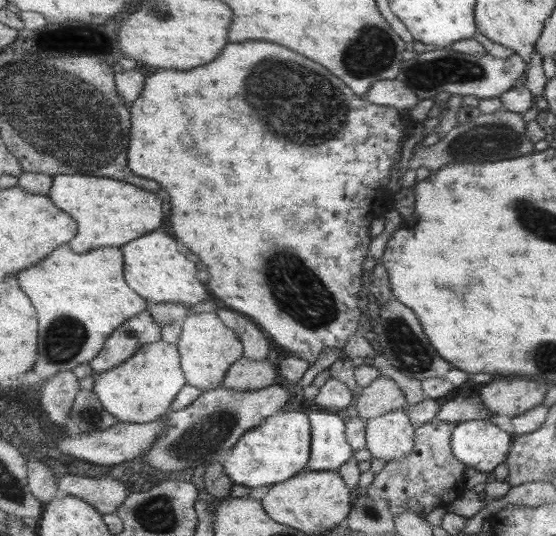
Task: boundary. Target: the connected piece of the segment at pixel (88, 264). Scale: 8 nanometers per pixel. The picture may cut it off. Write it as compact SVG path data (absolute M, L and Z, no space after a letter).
M69 243L59 246L34 268L24 270L20 278L20 287L32 298L40 314L40 358L33 372L43 379L51 380L55 374L72 370L82 362L89 362L99 356L106 342L123 324L148 310L148 301L136 294L125 279L125 258L121 247L106 246L78 254Z

